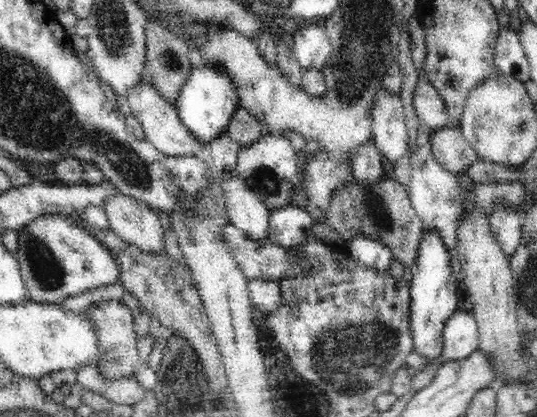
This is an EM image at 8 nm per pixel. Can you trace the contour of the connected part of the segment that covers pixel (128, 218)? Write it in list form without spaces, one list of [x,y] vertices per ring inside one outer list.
[[[117,192],[107,196],[101,208],[109,220],[109,228],[119,238],[149,253],[165,254],[164,234],[169,231],[167,222],[162,215],[148,207],[146,203],[141,203],[136,198]]]

